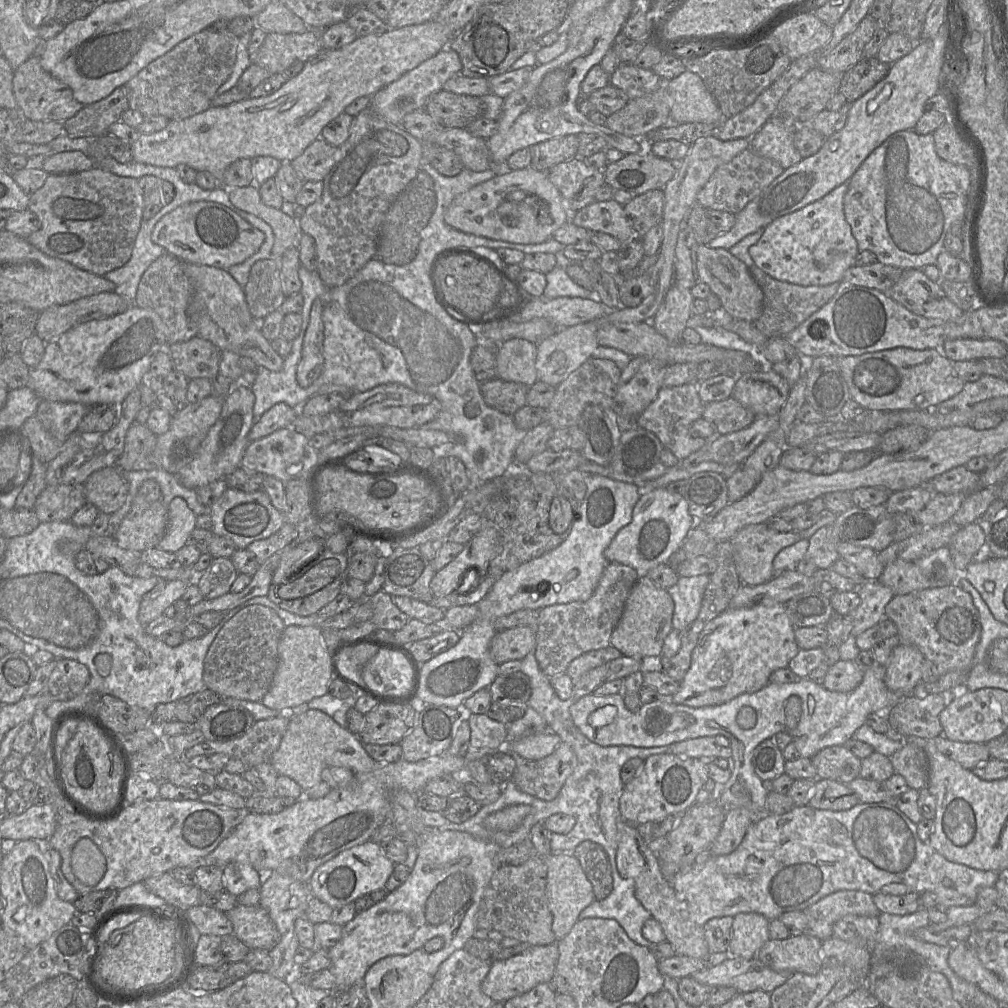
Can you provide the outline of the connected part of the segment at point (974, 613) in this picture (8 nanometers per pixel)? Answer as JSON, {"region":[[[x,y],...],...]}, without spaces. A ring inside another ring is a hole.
{"region":[[[951,584],[944,587],[930,587],[924,590],[914,591],[905,595],[895,595],[885,607],[885,617],[892,620],[895,623],[898,629],[897,636],[900,640],[900,644],[915,646],[923,654],[924,664],[921,676],[923,683],[936,682],[940,677],[949,672],[958,672],[964,673],[964,689],[965,689],[965,682],[968,679],[969,673],[974,665],[975,649],[980,640],[982,630],[979,612],[975,607],[972,597],[969,593],[961,589],[959,586]]]}

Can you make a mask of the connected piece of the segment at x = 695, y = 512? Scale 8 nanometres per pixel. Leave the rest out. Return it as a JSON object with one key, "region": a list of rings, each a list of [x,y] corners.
{"region":[[[713,471],[700,472],[689,479],[689,483],[682,490],[682,496],[688,503],[690,515],[699,521],[709,521],[729,504],[727,479],[720,473]]]}

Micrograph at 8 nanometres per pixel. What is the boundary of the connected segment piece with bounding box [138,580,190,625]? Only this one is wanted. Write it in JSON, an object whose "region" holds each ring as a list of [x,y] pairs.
{"region":[[[160,580],[141,600],[138,612],[140,623],[147,625],[162,616],[168,606],[182,598],[189,584],[182,580]]]}

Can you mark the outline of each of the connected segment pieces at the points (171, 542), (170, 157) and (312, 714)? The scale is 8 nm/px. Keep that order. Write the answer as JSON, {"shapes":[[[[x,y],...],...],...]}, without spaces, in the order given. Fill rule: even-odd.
{"shapes":[[[[180,497],[174,498],[168,506],[168,524],[165,535],[155,548],[176,553],[187,544],[192,531],[196,528],[196,514]]],[[[432,19],[422,24],[409,25],[397,29],[389,28],[387,31],[381,34],[370,34],[367,36],[357,37],[353,42],[339,49],[322,50],[319,55],[305,62],[303,70],[297,76],[288,79],[276,92],[272,93],[269,96],[259,98],[246,98],[242,101],[235,102],[227,106],[211,106],[207,110],[192,117],[183,120],[170,120],[168,125],[158,132],[154,132],[151,134],[141,134],[140,137],[131,145],[133,162],[170,168],[176,168],[180,164],[185,164],[194,168],[196,171],[210,172],[216,178],[220,186],[223,186],[223,176],[226,168],[238,159],[252,159],[257,156],[271,156],[278,159],[280,162],[291,162],[292,160],[300,156],[312,142],[320,138],[323,128],[329,122],[331,122],[340,114],[345,112],[346,107],[350,105],[354,100],[362,96],[372,97],[380,89],[384,88],[393,81],[396,81],[406,72],[416,68],[422,62],[433,57],[438,52],[446,48],[449,45],[450,41],[450,31],[436,19]]],[[[315,709],[290,716],[288,727],[270,763],[278,775],[294,780],[304,795],[322,781],[321,772],[324,768],[344,767],[356,774],[371,772],[381,765],[369,756],[357,735],[341,727],[326,713]]]]}

